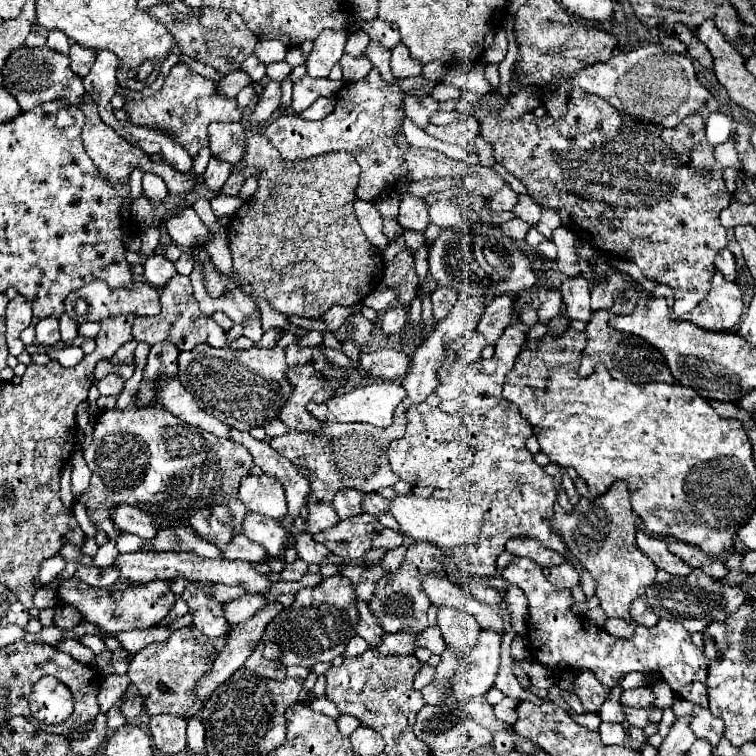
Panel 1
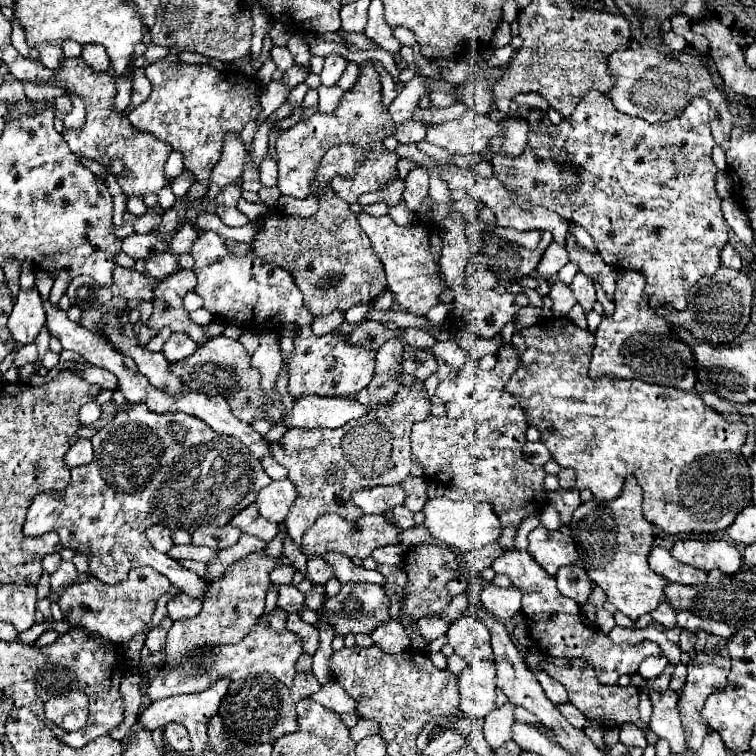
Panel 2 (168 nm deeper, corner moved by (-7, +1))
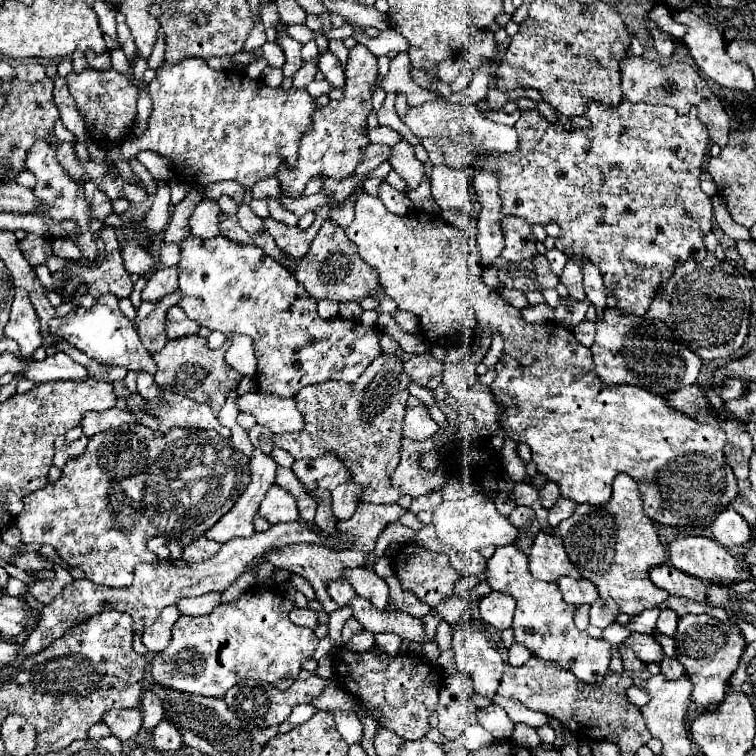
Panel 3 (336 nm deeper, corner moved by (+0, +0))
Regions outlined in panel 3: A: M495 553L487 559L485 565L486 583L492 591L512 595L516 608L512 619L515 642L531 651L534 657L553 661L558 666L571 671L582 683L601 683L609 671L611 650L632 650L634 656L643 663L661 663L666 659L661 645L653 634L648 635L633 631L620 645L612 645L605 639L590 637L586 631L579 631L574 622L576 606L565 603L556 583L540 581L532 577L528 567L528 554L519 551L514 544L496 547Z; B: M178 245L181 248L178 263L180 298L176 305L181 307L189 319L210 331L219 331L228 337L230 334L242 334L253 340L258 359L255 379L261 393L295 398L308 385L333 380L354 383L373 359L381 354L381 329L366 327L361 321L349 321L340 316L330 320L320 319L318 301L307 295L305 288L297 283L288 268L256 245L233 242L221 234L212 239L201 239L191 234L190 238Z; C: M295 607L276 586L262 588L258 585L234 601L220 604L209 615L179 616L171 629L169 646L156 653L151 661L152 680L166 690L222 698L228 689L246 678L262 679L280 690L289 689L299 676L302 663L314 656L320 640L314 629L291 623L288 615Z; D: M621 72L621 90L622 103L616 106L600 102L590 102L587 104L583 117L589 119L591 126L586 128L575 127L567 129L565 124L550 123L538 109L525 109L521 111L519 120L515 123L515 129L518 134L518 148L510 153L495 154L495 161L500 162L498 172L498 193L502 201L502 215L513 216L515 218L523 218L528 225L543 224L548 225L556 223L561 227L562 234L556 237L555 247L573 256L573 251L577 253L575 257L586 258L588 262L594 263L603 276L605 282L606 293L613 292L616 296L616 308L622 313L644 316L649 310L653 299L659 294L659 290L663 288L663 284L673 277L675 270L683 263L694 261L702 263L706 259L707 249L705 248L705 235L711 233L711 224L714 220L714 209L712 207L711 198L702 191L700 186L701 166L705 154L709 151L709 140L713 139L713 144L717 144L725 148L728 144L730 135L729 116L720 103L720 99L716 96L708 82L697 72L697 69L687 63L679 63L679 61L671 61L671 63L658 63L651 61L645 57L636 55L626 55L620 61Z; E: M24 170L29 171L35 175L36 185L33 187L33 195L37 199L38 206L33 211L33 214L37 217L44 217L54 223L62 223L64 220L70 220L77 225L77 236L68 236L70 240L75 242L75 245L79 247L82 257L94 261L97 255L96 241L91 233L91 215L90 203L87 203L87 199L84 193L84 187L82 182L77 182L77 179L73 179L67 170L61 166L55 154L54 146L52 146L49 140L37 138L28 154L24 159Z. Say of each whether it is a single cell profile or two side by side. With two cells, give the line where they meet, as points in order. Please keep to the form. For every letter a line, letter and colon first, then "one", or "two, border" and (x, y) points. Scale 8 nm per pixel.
A: one
B: one
C: one
D: two, border (622, 102), (626, 100), (633, 103), (668, 105), (685, 114), (693, 108), (710, 138)
E: one

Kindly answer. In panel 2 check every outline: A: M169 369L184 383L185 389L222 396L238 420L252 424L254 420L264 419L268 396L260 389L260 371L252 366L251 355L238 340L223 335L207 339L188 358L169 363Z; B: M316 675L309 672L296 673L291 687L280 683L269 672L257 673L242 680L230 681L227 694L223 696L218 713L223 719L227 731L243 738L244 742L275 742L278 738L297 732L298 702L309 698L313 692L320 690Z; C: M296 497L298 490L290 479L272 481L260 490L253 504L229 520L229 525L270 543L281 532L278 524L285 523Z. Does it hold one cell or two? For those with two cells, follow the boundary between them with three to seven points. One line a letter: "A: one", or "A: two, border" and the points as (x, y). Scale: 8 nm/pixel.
A: one
B: one
C: two, border (256, 501), (259, 512), (277, 525)

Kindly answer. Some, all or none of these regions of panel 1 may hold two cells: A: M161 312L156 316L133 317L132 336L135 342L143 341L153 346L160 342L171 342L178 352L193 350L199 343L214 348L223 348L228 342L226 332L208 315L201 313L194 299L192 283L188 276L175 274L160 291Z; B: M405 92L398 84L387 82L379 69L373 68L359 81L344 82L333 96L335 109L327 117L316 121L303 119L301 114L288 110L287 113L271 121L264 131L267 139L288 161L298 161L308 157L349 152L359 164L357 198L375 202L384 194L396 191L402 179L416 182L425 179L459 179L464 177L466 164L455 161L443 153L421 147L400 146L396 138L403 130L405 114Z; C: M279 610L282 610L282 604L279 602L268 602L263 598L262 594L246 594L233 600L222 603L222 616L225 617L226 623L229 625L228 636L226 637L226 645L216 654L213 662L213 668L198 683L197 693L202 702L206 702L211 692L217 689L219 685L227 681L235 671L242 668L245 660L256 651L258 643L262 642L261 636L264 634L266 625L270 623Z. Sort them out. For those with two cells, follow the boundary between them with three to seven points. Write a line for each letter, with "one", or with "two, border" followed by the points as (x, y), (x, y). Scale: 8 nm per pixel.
A: one
B: one
C: two, border (268, 602), (247, 619), (235, 622), (229, 626)

